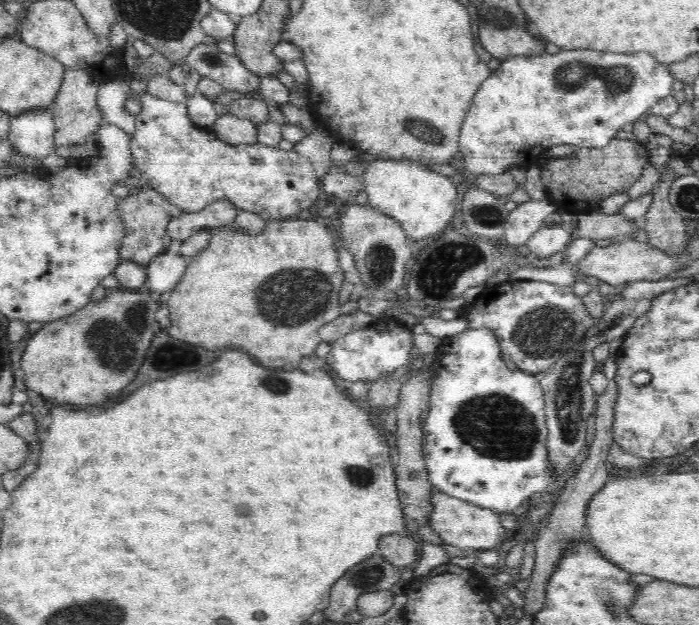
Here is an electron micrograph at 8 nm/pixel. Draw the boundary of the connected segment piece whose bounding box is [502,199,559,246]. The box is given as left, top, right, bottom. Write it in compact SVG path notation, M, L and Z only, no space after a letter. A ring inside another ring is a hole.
M550 200L521 203L509 212L505 222L504 236L508 244L524 246L525 242L544 224L544 218L552 213L559 212L559 208Z

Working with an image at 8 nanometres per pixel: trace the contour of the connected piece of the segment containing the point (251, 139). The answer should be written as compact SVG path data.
M226 111L210 128L220 141L232 146L256 144L257 128L251 120L241 119Z

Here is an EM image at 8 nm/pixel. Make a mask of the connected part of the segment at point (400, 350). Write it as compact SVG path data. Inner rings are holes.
M380 316L368 328L349 332L346 336L333 341L332 350L324 360L340 380L348 383L376 383L409 364L414 346L412 335L412 328L400 322L395 316Z

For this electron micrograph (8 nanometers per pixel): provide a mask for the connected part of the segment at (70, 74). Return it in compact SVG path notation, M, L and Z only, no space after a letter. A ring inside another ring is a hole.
M66 69L64 78L54 99L52 106L52 115L54 115L54 125L56 132L54 134L54 148L60 146L70 146L83 144L86 142L86 136L96 133L102 124L104 124L103 114L97 106L98 84L85 70Z

